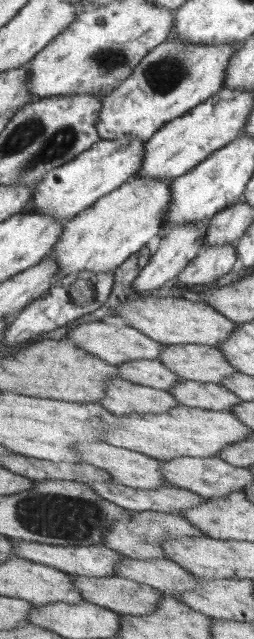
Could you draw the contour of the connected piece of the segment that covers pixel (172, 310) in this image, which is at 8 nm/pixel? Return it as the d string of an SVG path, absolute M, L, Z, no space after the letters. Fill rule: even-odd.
M139 295L115 311L117 316L130 321L131 326L140 329L147 337L165 345L197 344L215 348L219 342L225 342L229 334L236 329L236 323L227 319L214 307L183 298L155 299Z

